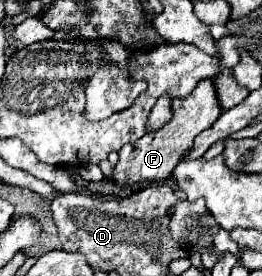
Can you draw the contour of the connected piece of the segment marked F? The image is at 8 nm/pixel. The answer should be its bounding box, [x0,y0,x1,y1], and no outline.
[109,80,219,188]

